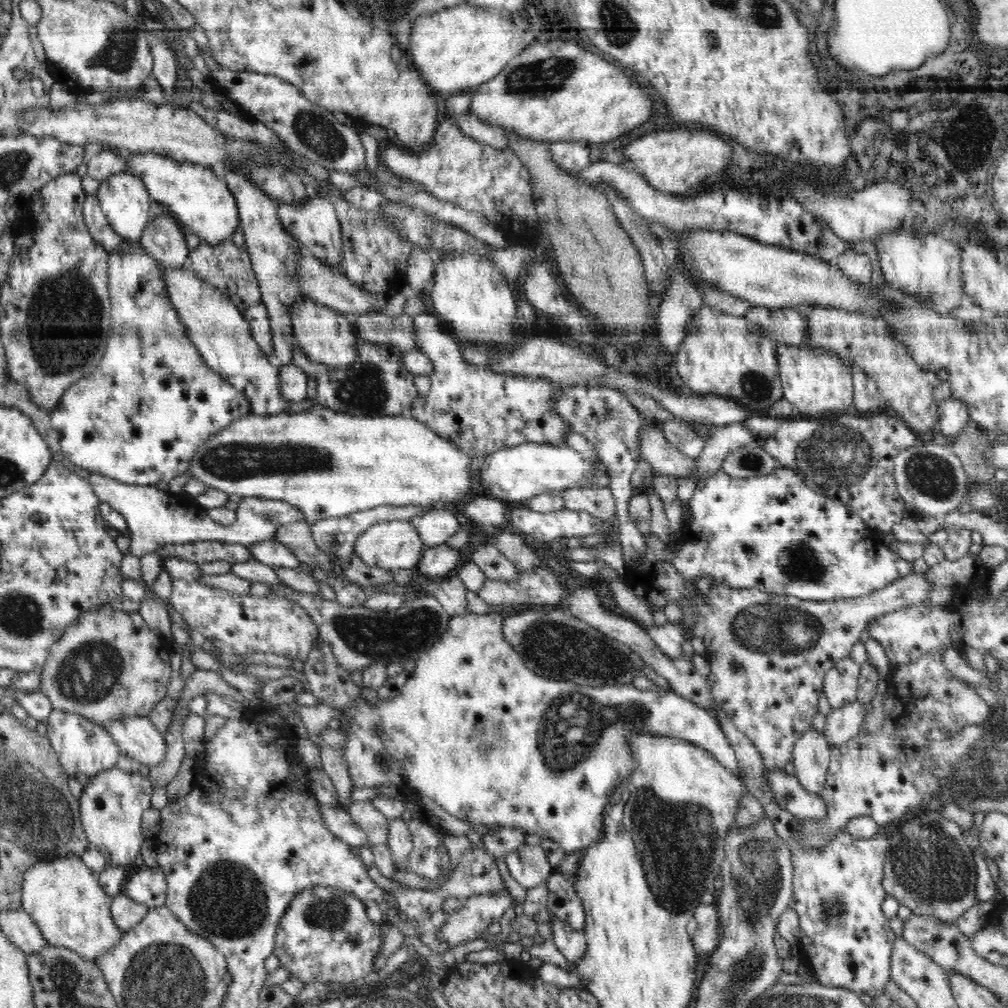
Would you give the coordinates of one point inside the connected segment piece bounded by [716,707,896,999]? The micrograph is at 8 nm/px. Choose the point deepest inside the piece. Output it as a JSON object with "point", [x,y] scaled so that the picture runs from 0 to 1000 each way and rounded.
{"point":[831,884]}

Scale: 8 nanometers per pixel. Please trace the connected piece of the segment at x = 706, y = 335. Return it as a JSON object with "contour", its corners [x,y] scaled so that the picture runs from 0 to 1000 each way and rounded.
{"contour":[[[696,301],[681,322],[679,341],[670,349],[672,368],[688,391],[710,391],[726,396],[744,411],[762,413],[763,405],[777,393],[770,357],[771,340],[755,335],[742,314],[706,309]]]}

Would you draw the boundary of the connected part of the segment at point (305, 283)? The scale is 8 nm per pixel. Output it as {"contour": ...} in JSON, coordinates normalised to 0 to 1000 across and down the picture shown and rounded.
{"contour":[[[300,246],[298,256],[296,256],[296,266],[294,266],[294,273],[298,275],[300,280],[299,290],[302,295],[329,306],[339,312],[345,311],[372,311],[381,308],[385,300],[385,294],[370,292],[359,285],[355,285],[351,280],[347,279],[345,275],[341,274],[333,265],[317,259],[312,255],[306,246]]]}

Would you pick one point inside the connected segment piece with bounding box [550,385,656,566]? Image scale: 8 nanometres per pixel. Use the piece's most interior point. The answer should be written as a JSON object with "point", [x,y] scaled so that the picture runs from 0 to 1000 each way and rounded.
{"point":[600,413]}

